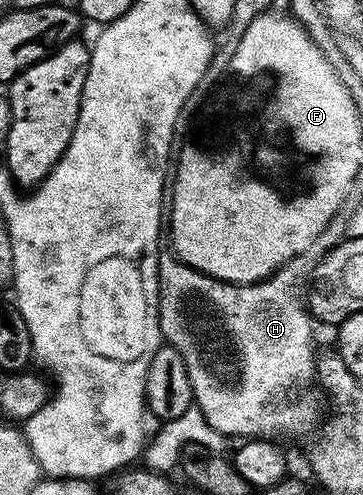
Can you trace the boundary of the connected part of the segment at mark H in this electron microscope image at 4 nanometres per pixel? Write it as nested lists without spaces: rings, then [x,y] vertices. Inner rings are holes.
[[[160,249],[159,323],[164,343],[172,346],[181,360],[185,360],[194,405],[209,425],[224,436],[238,440],[283,438],[291,426],[287,417],[294,410],[309,409],[315,402],[313,383],[317,378],[317,354],[311,351],[313,319],[299,287],[299,270],[303,270],[303,266],[307,266],[307,258],[295,262],[291,270],[283,267],[276,270],[261,282],[235,286],[191,269],[180,258],[174,257],[170,249]]]

